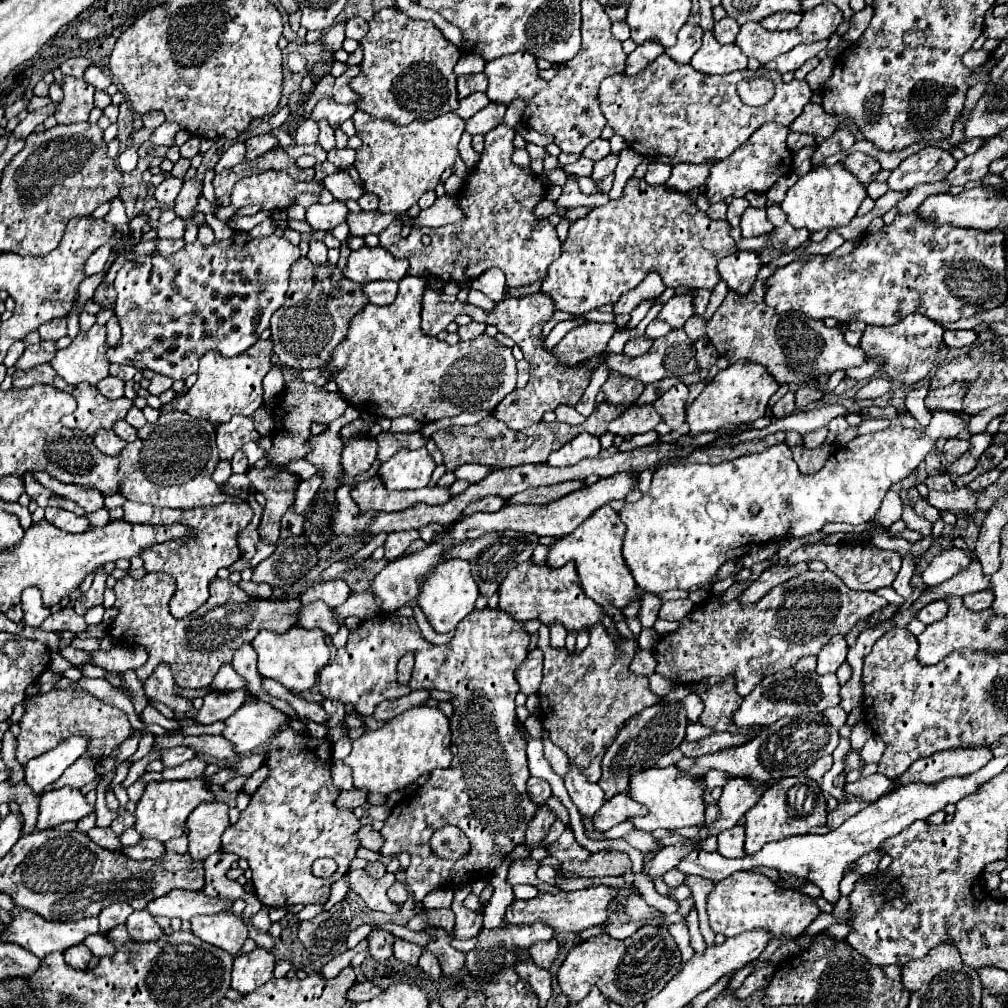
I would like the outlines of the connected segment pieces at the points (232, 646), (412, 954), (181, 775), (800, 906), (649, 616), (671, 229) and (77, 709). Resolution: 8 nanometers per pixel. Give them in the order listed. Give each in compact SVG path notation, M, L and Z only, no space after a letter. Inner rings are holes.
M150 572L136 580L124 576L116 582L116 608L120 614L110 626L110 636L120 644L138 644L148 650L148 662L136 670L138 680L146 680L158 664L168 664L174 680L182 688L206 688L220 666L230 664L234 652L250 642L260 630L286 632L296 626L296 612L302 608L300 600L262 600L242 592L230 580L215 577L210 583L210 598L192 616L184 620L172 618L168 600L172 596L172 576L164 572Z
M394 938L394 956L398 960L404 960L404 962L416 966L420 954L422 954L422 948L420 946L416 946L412 942L406 942L402 938Z
M192 758L176 768L166 768L162 770L164 780L186 780L186 778L202 778L204 770L206 770L206 762L200 758Z
M734 872L732 876L720 880L708 896L706 910L710 918L710 928L716 934L724 934L726 938L756 928L768 930L774 938L798 938L820 914L820 908L810 896L802 894L800 890L778 888L770 878L756 872Z
M642 594L642 608L638 612L638 622L642 628L652 628L660 610L660 598L654 594Z
M630 178L626 182L622 198L610 200L608 204L594 208L588 216L572 222L568 238L562 244L562 256L556 262L552 262L544 278L542 292L546 292L554 300L556 310L570 314L584 314L590 310L598 310L604 304L618 302L618 298L624 292L636 288L650 270L658 270L668 288L688 286L712 292L720 282L716 270L718 260L738 252L728 232L730 224L726 220L710 220L704 212L696 208L688 194L670 192L664 186L650 186L644 180Z
M76 686L68 688L56 688L46 694L32 696L30 700L24 700L24 714L20 718L20 734L16 738L16 760L20 764L26 764L30 758L36 758L52 748L56 748L60 742L64 742L72 734L90 734L90 746L88 750L100 756L108 756L118 744L122 744L130 734L132 726L128 724L128 716L94 698L88 692L80 692Z

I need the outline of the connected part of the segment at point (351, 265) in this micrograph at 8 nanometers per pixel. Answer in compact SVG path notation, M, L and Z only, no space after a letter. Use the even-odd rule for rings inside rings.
M360 248L350 252L344 276L348 280L368 284L374 280L402 280L408 270L408 260L398 260L384 248Z

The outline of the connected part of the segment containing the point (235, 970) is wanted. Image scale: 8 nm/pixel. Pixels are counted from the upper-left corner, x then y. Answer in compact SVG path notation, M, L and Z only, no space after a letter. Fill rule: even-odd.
M254 948L250 954L236 956L232 966L232 988L240 994L254 992L272 978L274 956L264 948Z

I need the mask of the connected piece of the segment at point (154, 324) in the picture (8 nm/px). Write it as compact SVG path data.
M236 232L226 240L214 240L210 246L200 244L198 240L192 244L186 244L180 252L170 254L170 256L160 256L160 254L148 254L148 256L138 256L130 262L126 262L114 280L114 288L116 288L116 318L118 324L122 328L122 338L118 340L118 344L114 348L108 348L108 360L110 362L118 362L118 364L132 364L138 370L148 368L152 372L160 372L172 380L184 380L190 374L198 372L198 360L208 352L208 350L216 350L220 352L220 356L230 358L230 356L238 356L240 352L248 350L256 340L260 340L260 334L270 326L270 318L272 314L284 304L284 296L288 290L288 276L290 276L290 268L292 264L300 258L300 248L290 244L286 238L278 238L276 234L272 236L264 236L264 238L252 238L250 234L244 232Z

